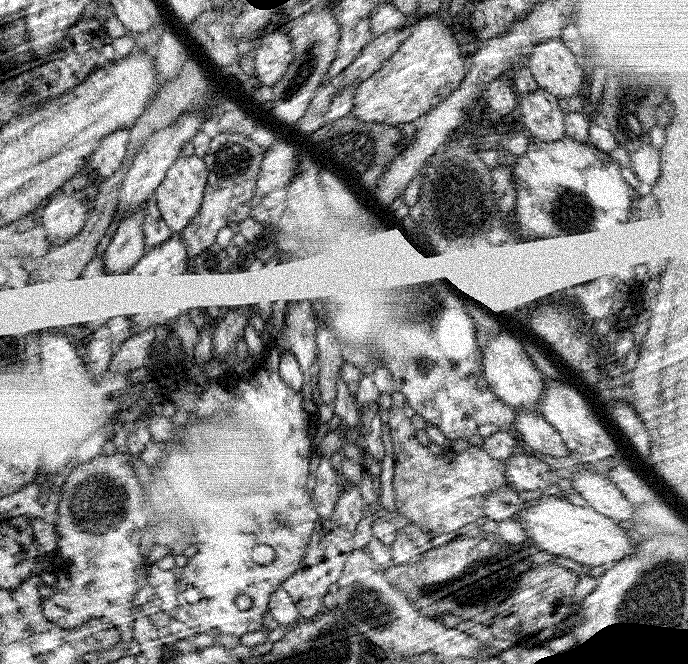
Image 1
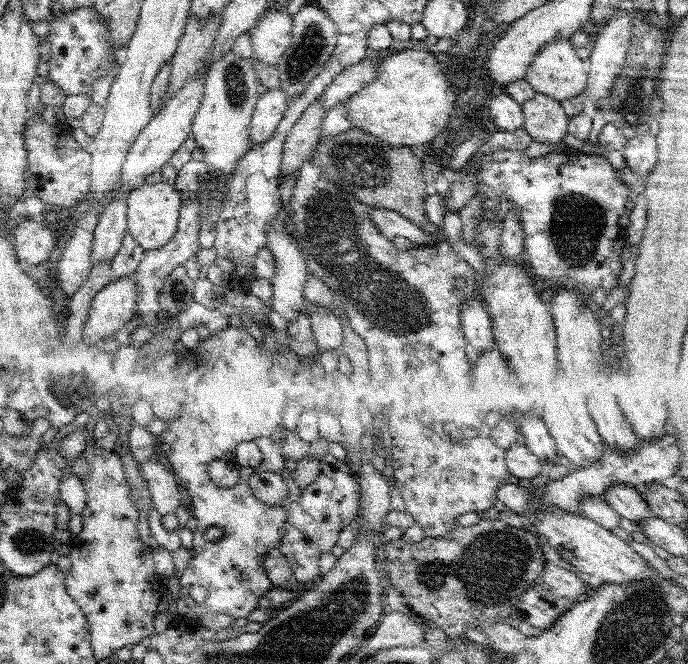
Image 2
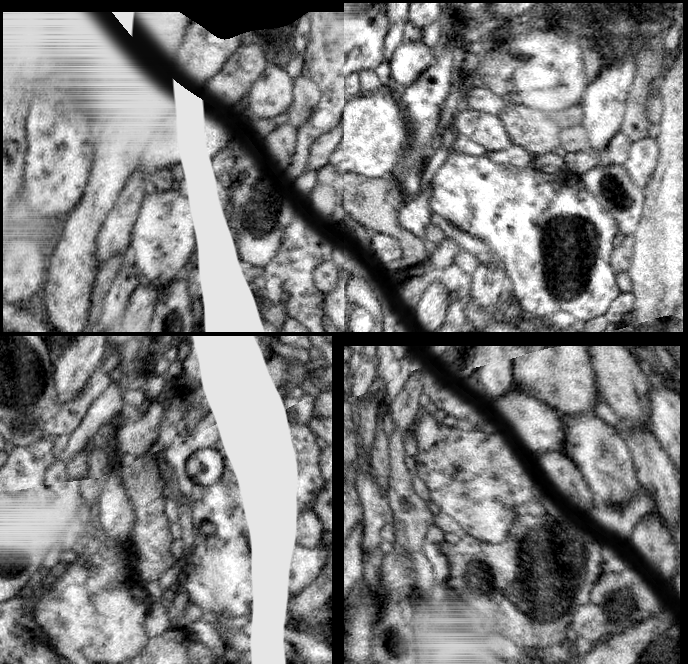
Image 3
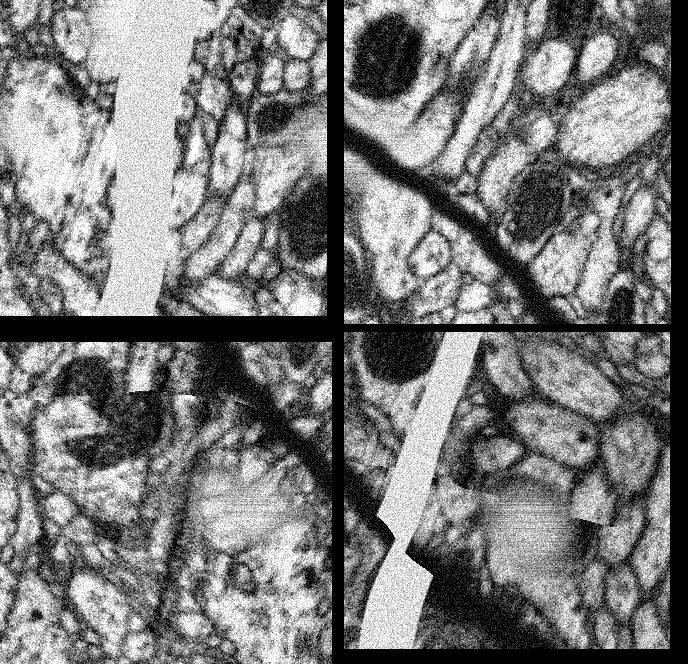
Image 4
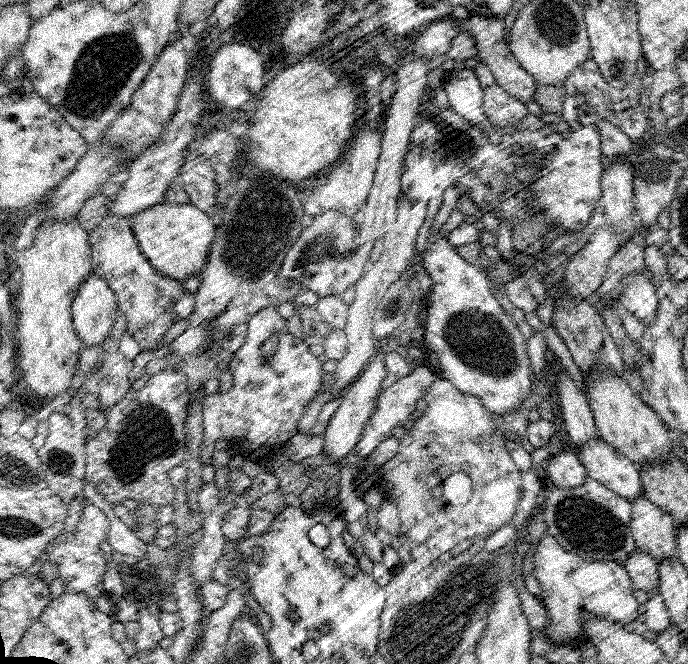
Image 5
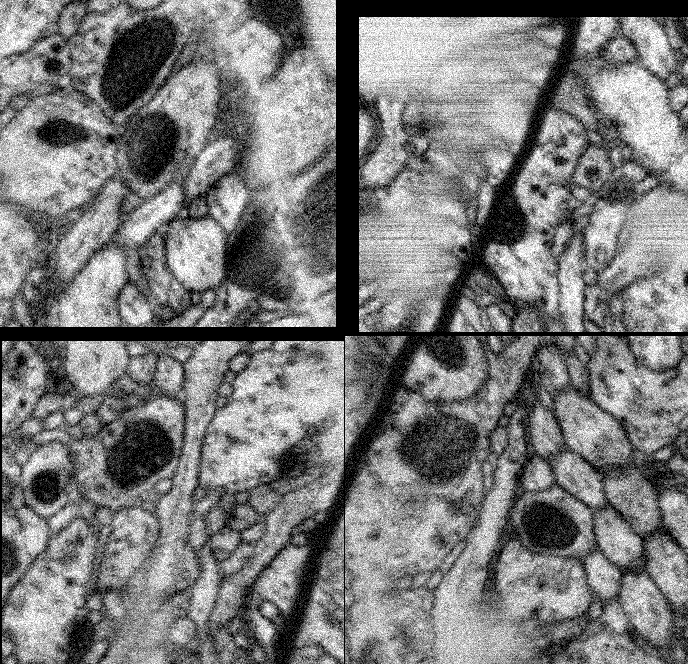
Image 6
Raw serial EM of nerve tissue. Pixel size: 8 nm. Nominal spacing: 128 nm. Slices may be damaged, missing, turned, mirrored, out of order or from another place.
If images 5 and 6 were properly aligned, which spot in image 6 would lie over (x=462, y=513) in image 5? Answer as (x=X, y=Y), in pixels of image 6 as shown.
(x=423, y=530)

